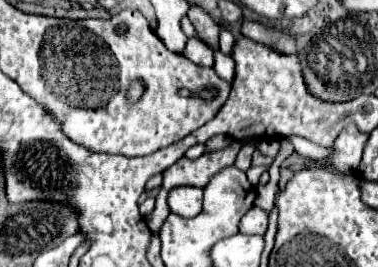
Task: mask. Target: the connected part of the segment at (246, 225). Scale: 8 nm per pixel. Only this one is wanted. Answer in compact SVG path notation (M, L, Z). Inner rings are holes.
M253 207L253 209L241 219L239 231L241 231L241 233L247 233L247 235L265 235L267 223L269 223L267 219L269 219L269 213L267 213L265 209Z

